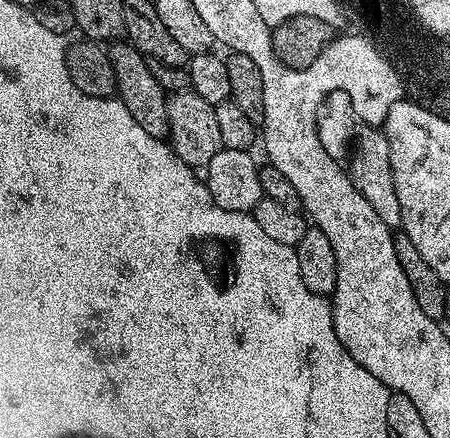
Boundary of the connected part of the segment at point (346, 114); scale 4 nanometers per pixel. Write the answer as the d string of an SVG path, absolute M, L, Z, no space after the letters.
M328 93L326 100L318 114L316 122L318 127L318 139L322 139L322 147L326 147L326 155L340 164L340 170L350 178L354 187L374 207L378 219L386 223L389 229L396 231L401 228L400 220L402 219L402 207L398 203L398 191L394 191L394 171L390 167L390 147L385 139L383 132L377 126L367 125L362 119L354 113L350 99L344 93Z

